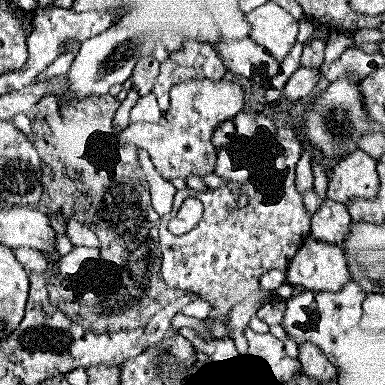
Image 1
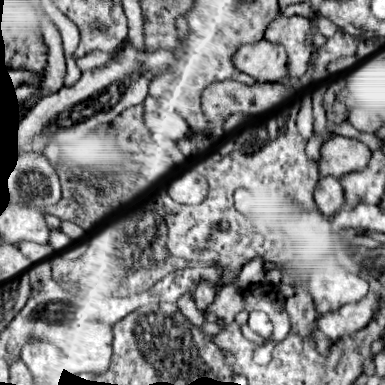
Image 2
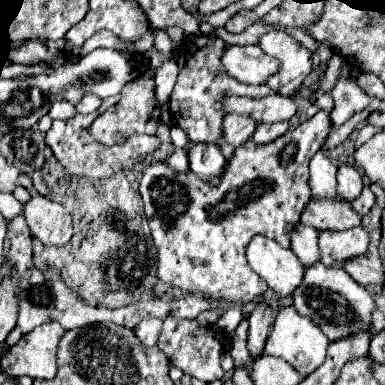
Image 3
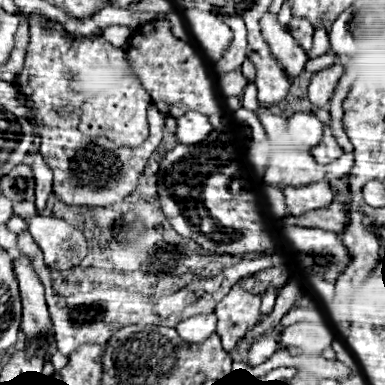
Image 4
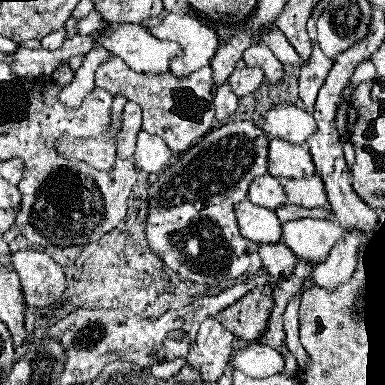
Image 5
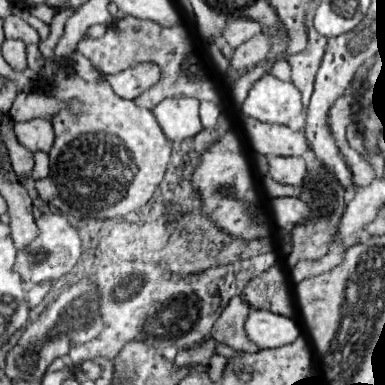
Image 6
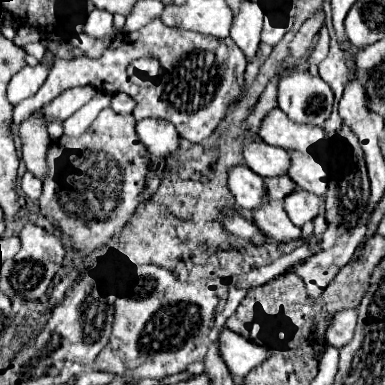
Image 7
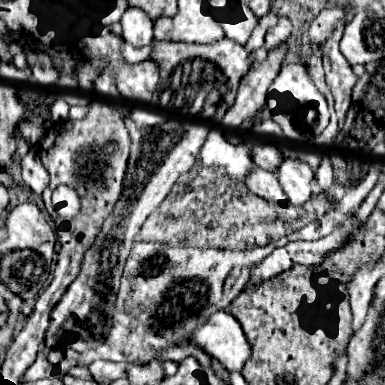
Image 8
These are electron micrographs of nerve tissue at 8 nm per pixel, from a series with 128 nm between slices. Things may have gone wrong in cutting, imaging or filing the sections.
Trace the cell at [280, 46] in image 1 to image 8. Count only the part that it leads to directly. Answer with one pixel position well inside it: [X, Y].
[193, 23]

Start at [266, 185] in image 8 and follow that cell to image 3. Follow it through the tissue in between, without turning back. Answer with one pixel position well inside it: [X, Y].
[260, 319]

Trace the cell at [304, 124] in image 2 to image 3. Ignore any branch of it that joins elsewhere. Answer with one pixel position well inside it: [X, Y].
[337, 136]

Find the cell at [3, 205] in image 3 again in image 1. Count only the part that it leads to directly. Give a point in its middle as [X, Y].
[35, 262]

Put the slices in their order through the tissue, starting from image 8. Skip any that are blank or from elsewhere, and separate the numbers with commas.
8, 7, 6, 5, 4, 3, 2, 1

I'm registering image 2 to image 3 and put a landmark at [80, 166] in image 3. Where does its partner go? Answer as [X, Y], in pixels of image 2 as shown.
[100, 199]

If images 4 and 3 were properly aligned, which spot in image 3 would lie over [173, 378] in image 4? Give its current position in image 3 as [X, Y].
[116, 381]

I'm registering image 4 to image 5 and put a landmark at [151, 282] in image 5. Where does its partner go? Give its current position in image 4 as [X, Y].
[176, 248]

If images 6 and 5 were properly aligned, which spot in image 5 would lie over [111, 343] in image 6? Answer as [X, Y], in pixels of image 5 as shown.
[92, 375]

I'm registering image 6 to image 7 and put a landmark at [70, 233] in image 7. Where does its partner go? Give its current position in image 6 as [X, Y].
[73, 218]

